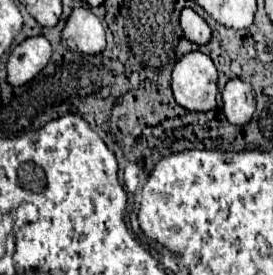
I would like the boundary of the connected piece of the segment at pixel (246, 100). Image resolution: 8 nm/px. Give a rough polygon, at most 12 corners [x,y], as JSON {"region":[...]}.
{"region":[[231,79],[223,113],[231,125],[247,125],[255,111],[249,83]]}

